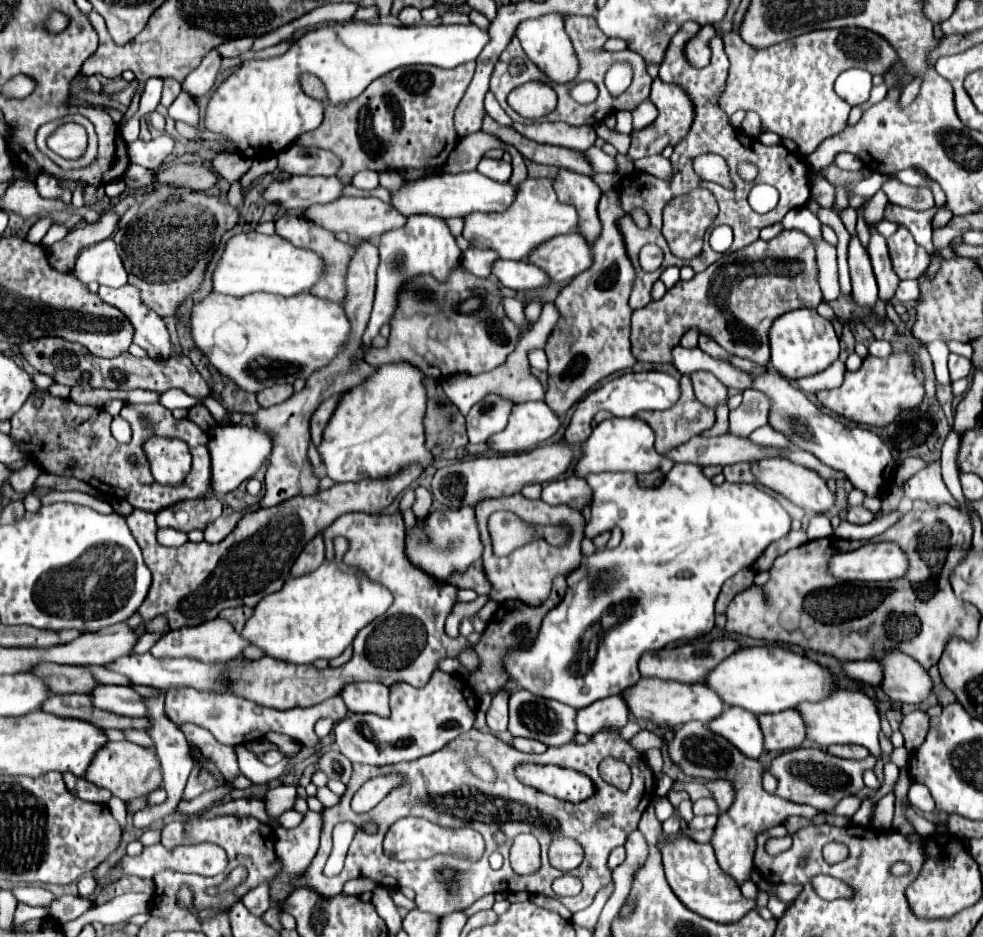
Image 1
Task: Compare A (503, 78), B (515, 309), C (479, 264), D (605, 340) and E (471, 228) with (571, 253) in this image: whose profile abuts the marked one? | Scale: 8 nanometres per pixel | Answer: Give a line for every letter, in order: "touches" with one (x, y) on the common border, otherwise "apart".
A: apart
B: apart
C: apart
D: touches (583, 270)
E: touches (547, 240)

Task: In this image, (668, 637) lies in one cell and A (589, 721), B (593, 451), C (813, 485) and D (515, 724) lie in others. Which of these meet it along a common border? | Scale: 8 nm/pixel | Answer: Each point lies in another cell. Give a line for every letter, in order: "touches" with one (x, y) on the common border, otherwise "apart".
A: touches (598, 699)
B: touches (611, 471)
C: touches (776, 500)
D: touches (548, 698)

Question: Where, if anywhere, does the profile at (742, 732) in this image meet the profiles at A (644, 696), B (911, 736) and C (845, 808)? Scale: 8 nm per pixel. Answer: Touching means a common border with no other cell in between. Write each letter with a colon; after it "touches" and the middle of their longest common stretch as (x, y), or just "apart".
A: touches (716, 717)
B: apart
C: apart

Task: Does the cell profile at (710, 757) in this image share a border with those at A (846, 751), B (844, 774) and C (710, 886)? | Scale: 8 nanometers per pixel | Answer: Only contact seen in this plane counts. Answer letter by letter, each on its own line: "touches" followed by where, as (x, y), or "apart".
A: apart
B: touches (797, 802)
C: touches (720, 865)

